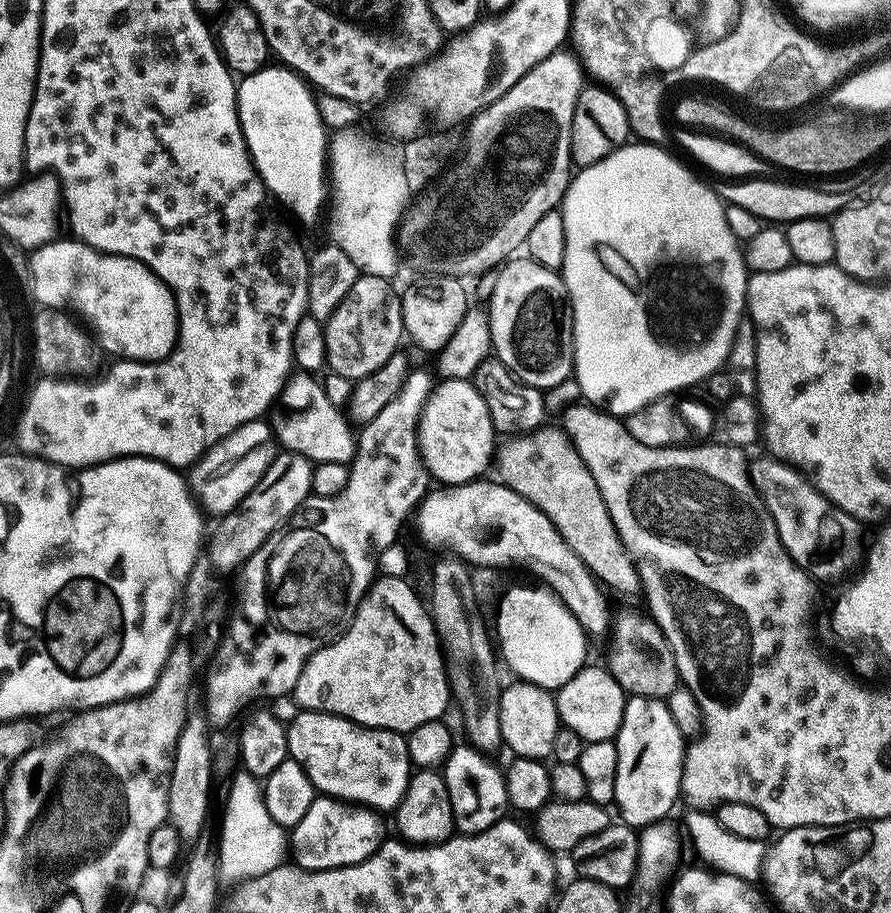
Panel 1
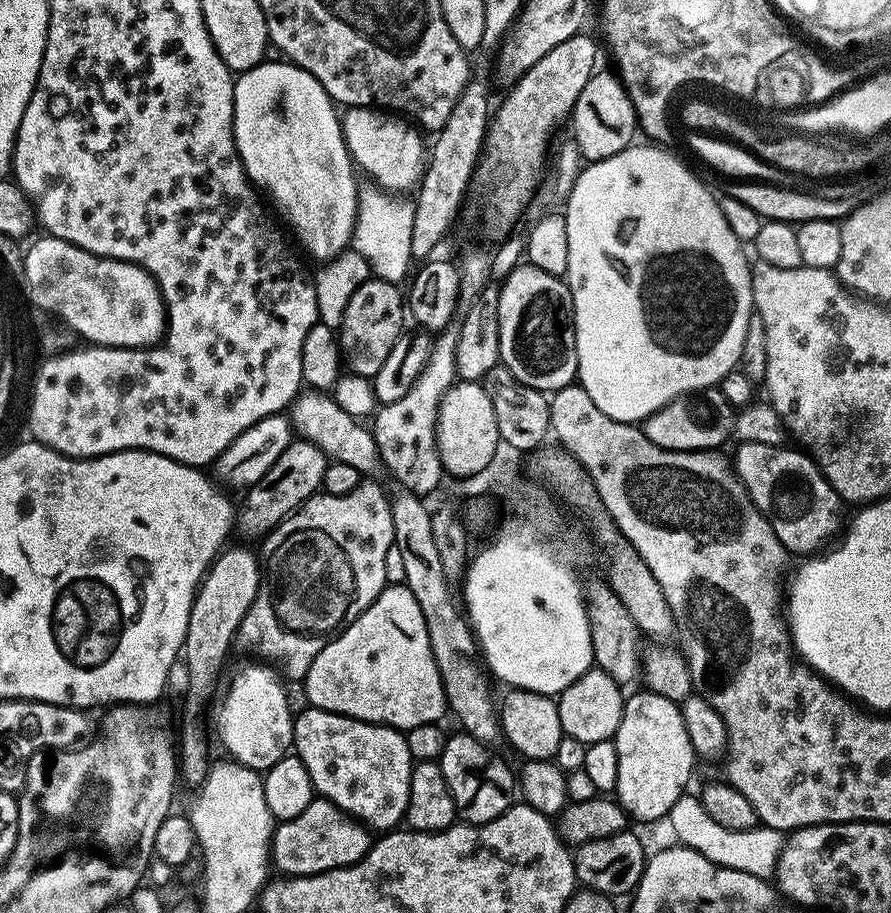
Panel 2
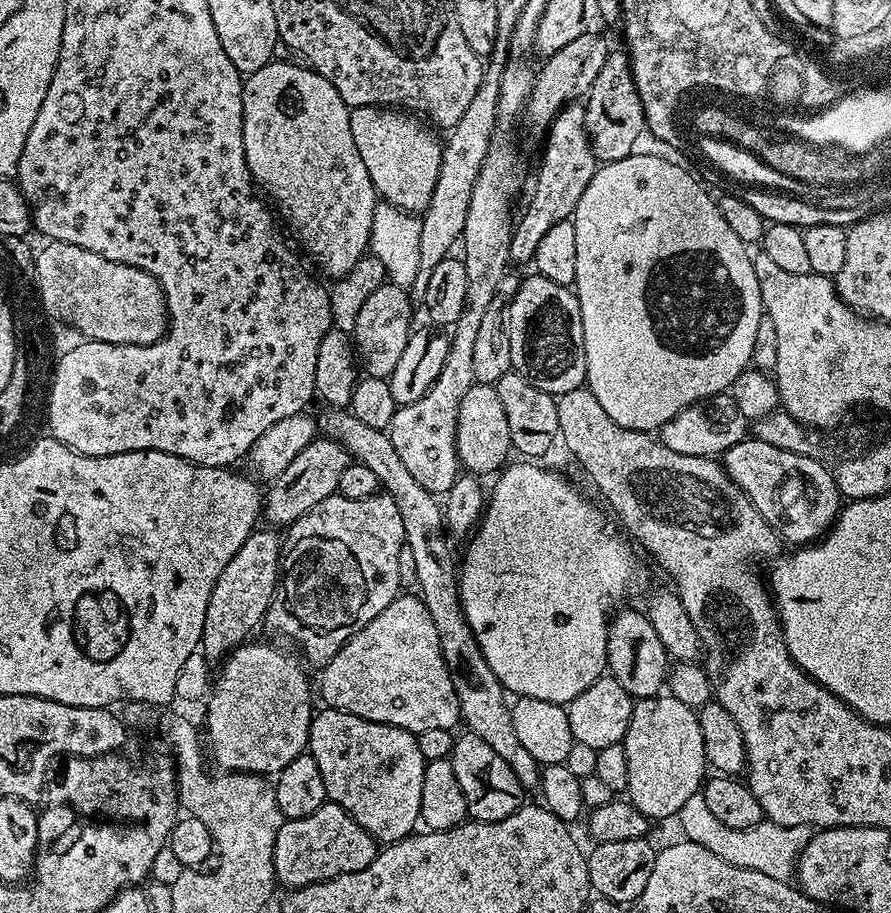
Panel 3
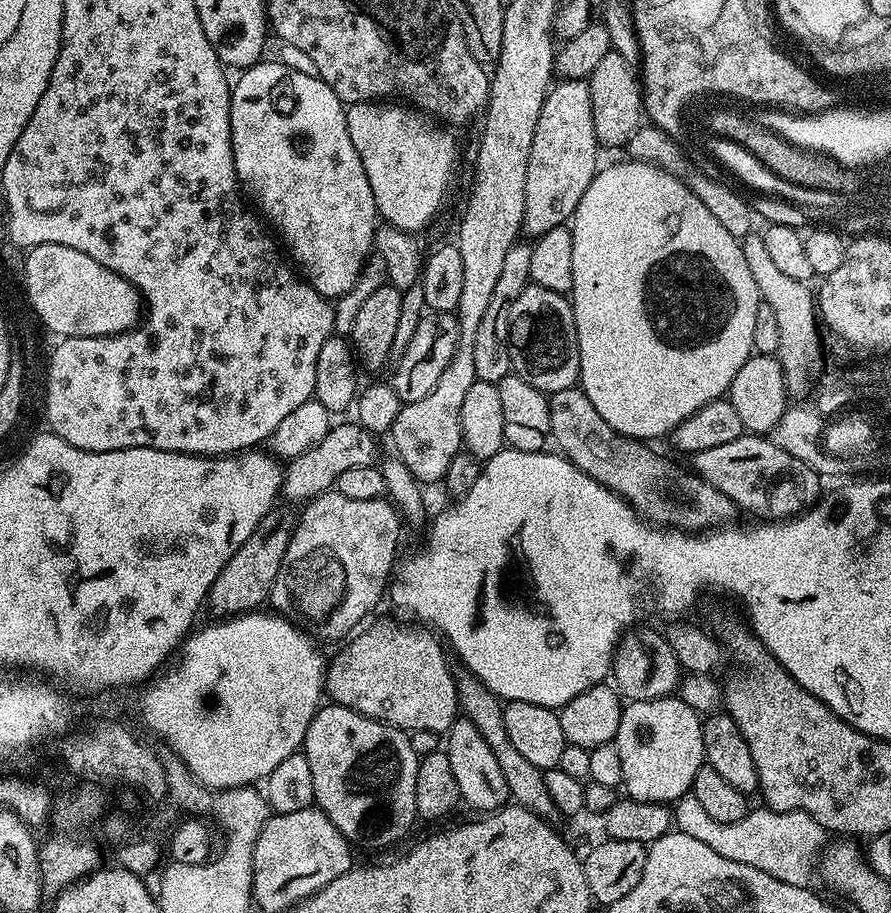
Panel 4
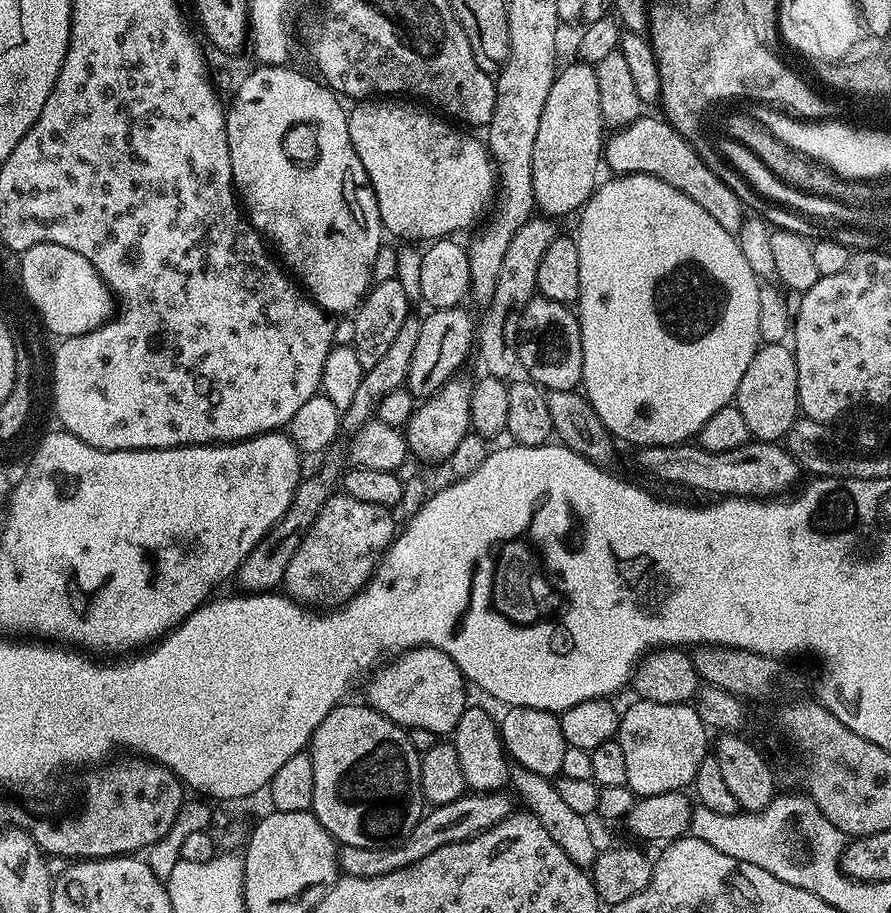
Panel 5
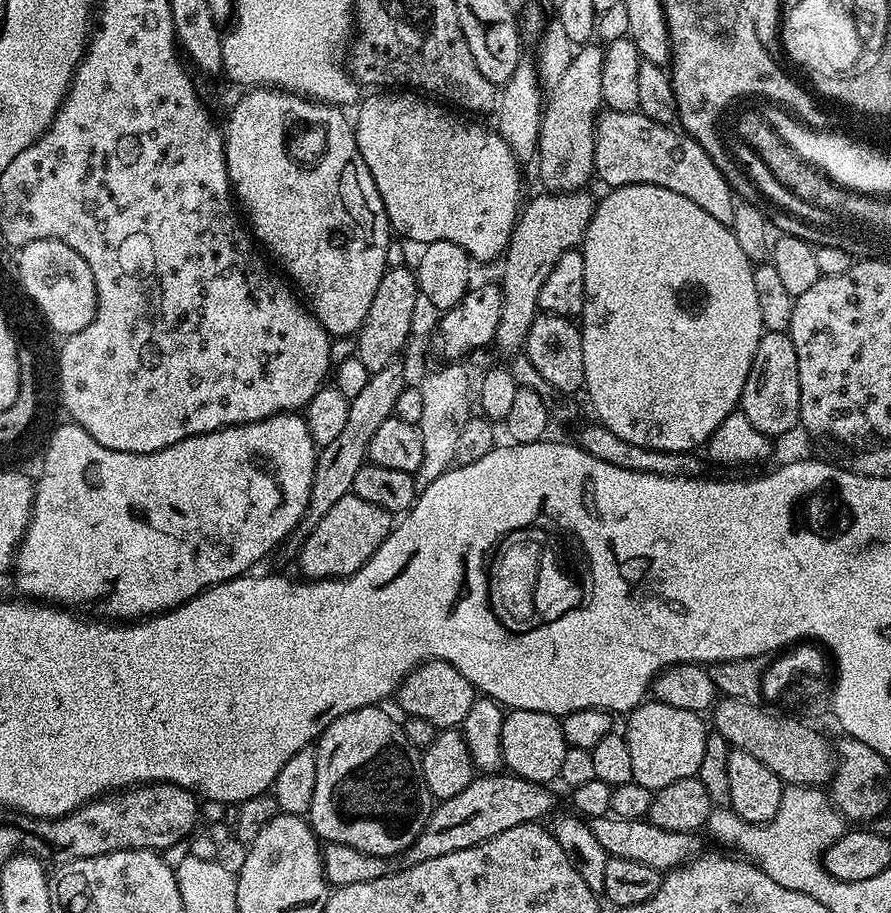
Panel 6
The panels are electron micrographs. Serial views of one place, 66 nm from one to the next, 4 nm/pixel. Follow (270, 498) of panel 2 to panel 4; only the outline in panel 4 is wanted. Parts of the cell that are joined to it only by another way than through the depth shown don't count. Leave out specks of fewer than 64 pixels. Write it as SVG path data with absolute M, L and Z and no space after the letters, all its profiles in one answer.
M359 422L332 426L324 438L303 454L287 461L283 469L283 499L307 502L321 494L327 493L335 485L338 474L354 466L373 466L376 458L377 437Z

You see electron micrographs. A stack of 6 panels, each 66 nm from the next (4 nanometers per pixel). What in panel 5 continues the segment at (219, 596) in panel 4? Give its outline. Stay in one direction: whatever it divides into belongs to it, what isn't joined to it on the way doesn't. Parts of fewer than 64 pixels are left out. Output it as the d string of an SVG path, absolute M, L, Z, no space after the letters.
M332 446L323 455L322 466L312 475L301 479L295 490L295 497L292 499L286 514L280 522L260 540L258 546L243 560L236 573L236 582L239 582L241 591L249 592L269 592L277 589L284 579L286 566L290 558L296 553L301 538L308 532L308 528L317 518L317 514L324 508L335 490L339 487L343 479L346 468L345 451L338 446Z

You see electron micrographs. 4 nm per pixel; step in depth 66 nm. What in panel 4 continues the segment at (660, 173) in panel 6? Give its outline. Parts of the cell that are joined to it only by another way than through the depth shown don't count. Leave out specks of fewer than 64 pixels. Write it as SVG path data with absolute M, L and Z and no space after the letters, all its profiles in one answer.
M641 126L629 138L626 152L633 160L652 164L655 168L661 168L663 172L668 172L672 176L677 176L679 180L683 180L688 189L698 198L698 202L702 202L702 206L706 206L706 210L710 210L710 214L714 214L714 218L718 218L718 222L721 226L726 226L726 230L730 230L730 234L734 234L738 238L753 235L754 213L752 207L748 205L747 199L743 195L739 196L730 185L723 184L722 181L715 180L712 176L703 176L702 173L696 172L695 166L688 161L687 154L682 149L676 148L675 143L677 144L677 141L662 129L655 126Z

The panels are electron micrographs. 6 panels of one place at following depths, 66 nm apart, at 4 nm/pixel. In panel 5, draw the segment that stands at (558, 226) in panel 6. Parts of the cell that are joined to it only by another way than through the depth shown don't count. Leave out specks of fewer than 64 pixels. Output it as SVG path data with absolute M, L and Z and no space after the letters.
M533 215L527 220L510 238L510 246L506 246L506 254L502 258L502 270L498 270L498 286L494 290L490 303L487 305L488 313L478 326L478 335L474 340L475 355L480 355L480 364L483 371L489 376L499 376L508 378L513 375L512 371L517 371L518 361L516 359L516 344L514 336L508 333L508 319L513 319L514 314L521 312L532 301L532 297L537 295L536 275L538 266L542 262L542 254L546 254L546 246L554 242L558 234L551 219L543 215Z

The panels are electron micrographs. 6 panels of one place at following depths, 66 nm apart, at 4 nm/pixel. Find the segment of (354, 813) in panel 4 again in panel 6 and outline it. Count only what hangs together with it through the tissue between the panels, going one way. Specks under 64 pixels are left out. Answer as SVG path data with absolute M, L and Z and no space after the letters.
M371 704L342 714L315 741L318 778L306 819L321 841L354 846L354 850L375 856L399 856L422 834L428 821L430 797L420 769L421 753L406 738L401 721L382 709Z

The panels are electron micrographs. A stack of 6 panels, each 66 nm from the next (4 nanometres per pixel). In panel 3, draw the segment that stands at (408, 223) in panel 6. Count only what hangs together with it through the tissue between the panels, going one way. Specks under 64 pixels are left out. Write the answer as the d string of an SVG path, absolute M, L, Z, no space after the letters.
M391 106L352 108L350 112L350 134L354 138L354 146L370 174L377 197L381 201L393 204L395 208L413 214L423 213L426 208L442 163L439 142L419 122L421 123L415 115Z

